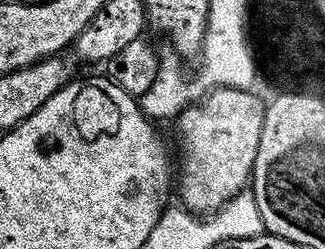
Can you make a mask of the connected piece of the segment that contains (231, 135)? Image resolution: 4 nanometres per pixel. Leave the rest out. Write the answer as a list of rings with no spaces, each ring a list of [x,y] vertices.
[[[217,90],[204,106],[195,106],[178,115],[179,146],[183,149],[183,198],[191,212],[219,212],[230,198],[248,189],[252,159],[259,140],[258,93],[246,90]]]

